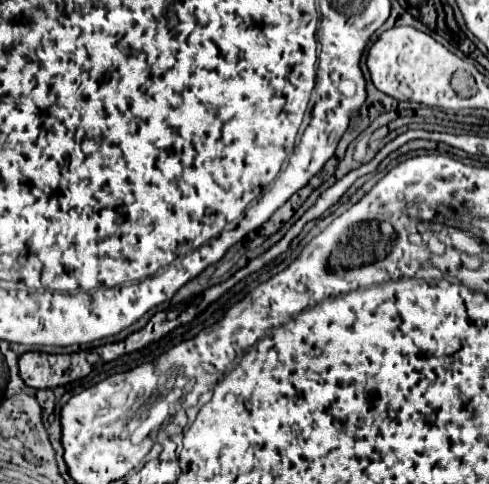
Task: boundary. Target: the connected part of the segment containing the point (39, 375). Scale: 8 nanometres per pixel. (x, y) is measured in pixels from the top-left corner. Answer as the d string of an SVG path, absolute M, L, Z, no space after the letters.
M32 351L24 353L18 365L22 381L34 389L52 389L84 379L92 367L84 351L74 355L44 355Z

